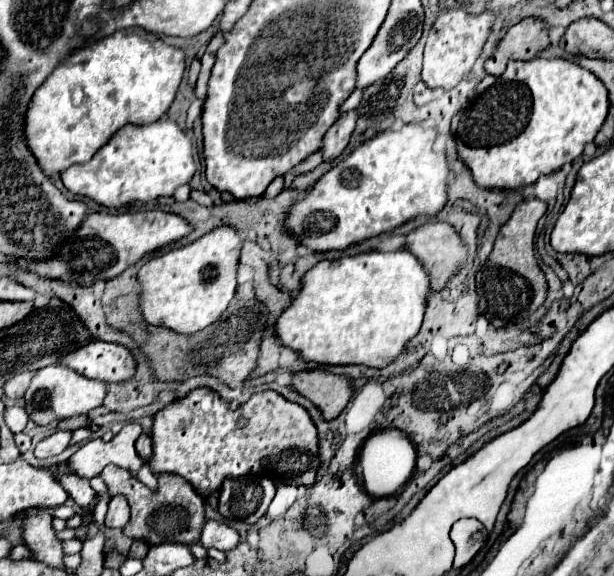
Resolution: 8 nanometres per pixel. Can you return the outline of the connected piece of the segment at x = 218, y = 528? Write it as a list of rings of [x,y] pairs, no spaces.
[[[208,520],[204,526],[204,534],[202,534],[200,542],[204,548],[218,548],[222,552],[228,552],[228,550],[238,546],[240,536],[232,526],[224,524],[224,522]]]

